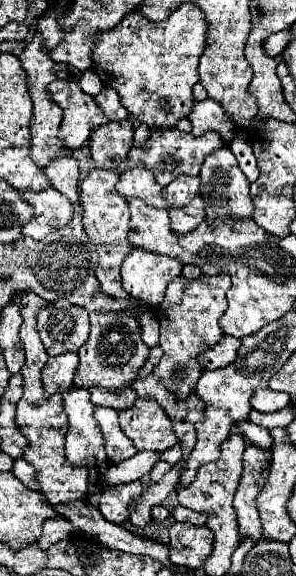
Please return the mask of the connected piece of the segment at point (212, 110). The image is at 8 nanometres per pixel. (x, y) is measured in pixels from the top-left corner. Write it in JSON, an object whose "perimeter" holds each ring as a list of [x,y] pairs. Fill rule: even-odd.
{"perimeter":[[[212,98],[196,102],[188,120],[192,122],[192,134],[196,134],[196,136],[214,130],[222,136],[224,142],[230,142],[238,134],[238,128],[226,116],[222,106],[218,102],[214,102]]]}

